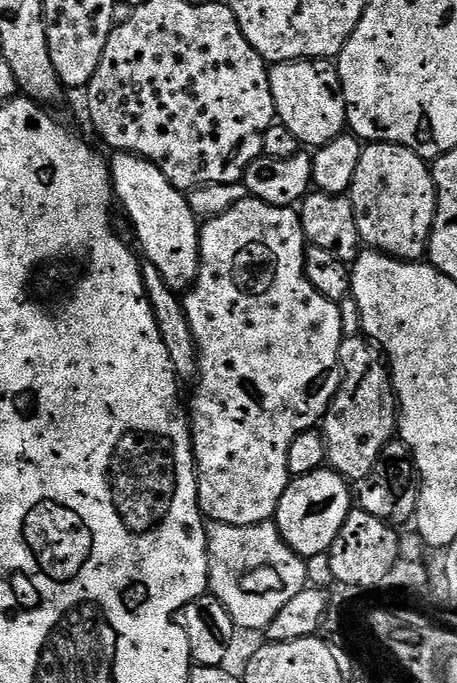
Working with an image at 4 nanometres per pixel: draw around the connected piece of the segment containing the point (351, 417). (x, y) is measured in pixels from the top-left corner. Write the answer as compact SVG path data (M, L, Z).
M363 335L347 337L340 343L339 367L342 372L344 368L344 381L339 381L336 397L322 421L322 435L328 447L327 463L332 471L349 482L359 482L370 474L378 462L380 451L397 431L396 393L389 365Z

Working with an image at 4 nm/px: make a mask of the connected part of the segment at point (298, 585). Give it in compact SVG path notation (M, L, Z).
M209 523L208 586L226 606L237 629L267 630L278 618L278 610L309 583L305 557L290 548L280 537L275 523L254 526L226 526Z

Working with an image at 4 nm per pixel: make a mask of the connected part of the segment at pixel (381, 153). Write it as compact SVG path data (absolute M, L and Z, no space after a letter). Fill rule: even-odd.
M369 143L358 158L350 199L358 222L358 234L369 249L409 262L420 262L427 257L428 243L436 221L436 183L432 181L429 161L423 156L401 144Z

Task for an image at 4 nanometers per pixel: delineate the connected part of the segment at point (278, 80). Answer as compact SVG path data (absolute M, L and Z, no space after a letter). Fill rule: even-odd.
M331 59L287 60L271 65L268 77L279 123L287 126L301 145L315 150L345 131L348 111L342 94L340 73Z

